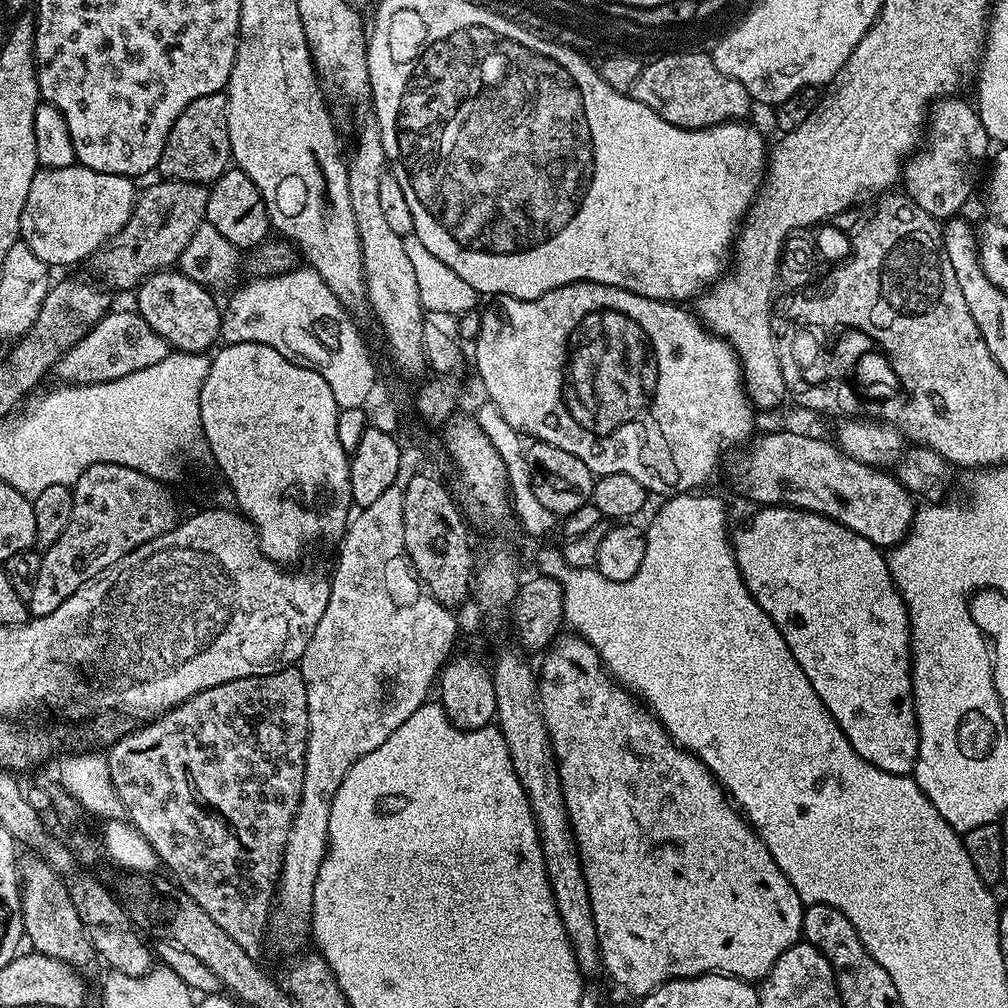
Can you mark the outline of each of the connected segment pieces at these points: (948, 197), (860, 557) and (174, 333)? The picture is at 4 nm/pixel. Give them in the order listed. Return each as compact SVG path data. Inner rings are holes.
M954 96L935 101L929 111L924 147L905 161L902 186L911 203L937 220L955 217L967 202L976 182L978 170L990 154L992 141L982 125L979 111Z
M764 506L745 522L740 528L740 533L731 537L732 552L738 562L738 570L750 590L750 594L766 610L770 622L778 626L782 638L786 638L786 646L790 646L790 654L802 666L802 674L810 678L810 686L814 686L814 694L822 698L826 710L838 722L842 734L854 746L854 750L866 762L878 766L878 770L886 770L890 774L907 776L913 770L916 760L921 759L920 755L920 730L916 726L916 703L912 697L912 631L908 628L908 611L904 605L904 599L892 581L892 575L888 569L888 562L885 553L876 548L862 534L854 534L846 526L826 518L822 514L807 512L801 508L785 508L783 506Z
M165 270L156 272L153 276L140 283L135 289L135 311L140 313L146 322L162 338L166 338L169 349L177 352L203 352L209 351L212 343L220 340L221 305L216 305L216 300L211 291L204 285L194 282L190 277L179 270Z

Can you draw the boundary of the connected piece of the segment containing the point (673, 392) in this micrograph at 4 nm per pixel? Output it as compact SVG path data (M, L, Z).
M585 280L558 286L533 300L507 295L493 299L489 304L492 305L480 312L480 329L474 342L476 372L480 375L480 384L484 387L485 394L488 395L485 397L498 409L502 418L506 418L506 422L514 426L514 430L519 432L521 437L558 446L558 450L566 450L566 454L582 458L582 462L586 462L586 466L592 471L593 477L630 474L630 478L642 482L642 486L653 497L667 498L673 494L692 494L697 490L707 489L704 487L715 478L716 471L720 468L720 456L726 455L731 448L739 449L745 442L753 439L754 405L744 388L740 359L737 358L736 351L721 336L715 336L708 331L689 309L689 313L684 309L687 307L667 300L646 298L642 294L634 294L618 286L595 284Z

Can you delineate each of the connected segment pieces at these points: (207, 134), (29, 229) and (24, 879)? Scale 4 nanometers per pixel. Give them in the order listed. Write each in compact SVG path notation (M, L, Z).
M224 92L194 98L194 102L190 102L182 114L178 114L178 122L174 122L166 138L158 165L159 175L169 180L185 180L208 186L223 172L227 172L232 160L230 130L226 126L227 113L228 97Z
M77 164L39 169L31 182L30 193L26 196L26 205L22 210L21 241L52 268L76 264L80 260L87 261L102 247L105 240L126 226L138 195L138 188L132 184L135 183L131 176L95 172L93 168L83 168Z
M29 855L29 860L19 865L20 873L20 909L22 910L22 918L24 919L24 930L26 940L35 951L41 952L44 956L49 956L55 960L61 960L63 964L77 970L85 970L92 963L97 963L98 957L91 940L88 937L87 930L84 928L82 918L78 916L77 910L74 908L73 902L70 900L70 894L67 892L65 877L55 873L41 857Z

